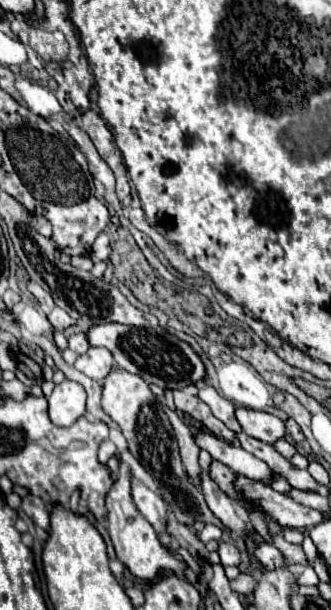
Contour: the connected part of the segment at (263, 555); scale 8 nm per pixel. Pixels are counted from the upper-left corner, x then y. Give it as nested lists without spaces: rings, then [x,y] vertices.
[[[258,544],[252,548],[252,556],[262,564],[264,570],[272,570],[276,566],[276,558],[280,552],[272,544]]]

